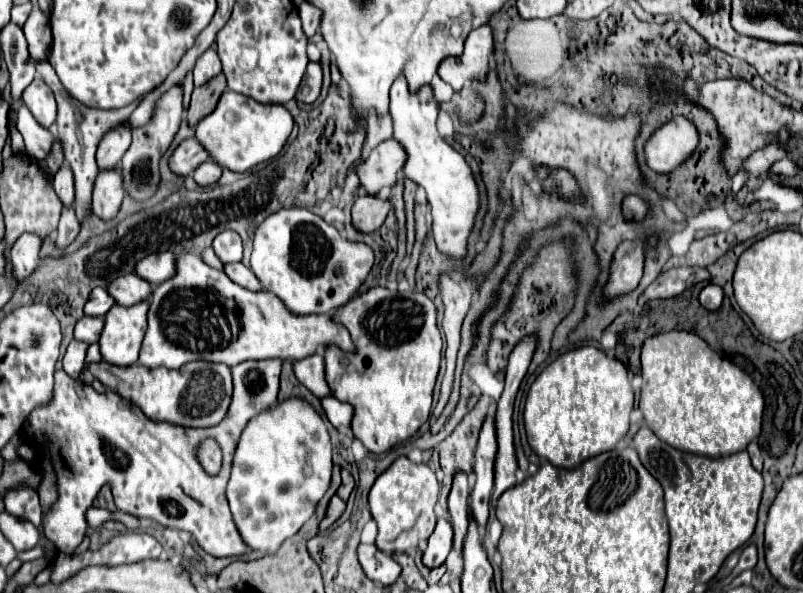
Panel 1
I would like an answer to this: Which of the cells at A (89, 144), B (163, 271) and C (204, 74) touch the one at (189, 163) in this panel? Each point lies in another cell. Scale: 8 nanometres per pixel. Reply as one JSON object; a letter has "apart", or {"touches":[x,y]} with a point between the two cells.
{"A":"apart","B":"apart","C":"apart"}

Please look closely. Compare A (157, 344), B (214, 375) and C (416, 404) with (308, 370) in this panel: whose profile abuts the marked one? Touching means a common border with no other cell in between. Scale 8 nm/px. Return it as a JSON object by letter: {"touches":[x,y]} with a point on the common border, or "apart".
{"A":{"touches":[307,356]},"B":"apart","C":{"touches":[325,375]}}

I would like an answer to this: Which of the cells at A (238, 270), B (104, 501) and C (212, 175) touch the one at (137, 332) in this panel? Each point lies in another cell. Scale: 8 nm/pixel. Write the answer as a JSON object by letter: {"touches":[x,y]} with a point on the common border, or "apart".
{"A":"apart","B":"apart","C":"apart"}

